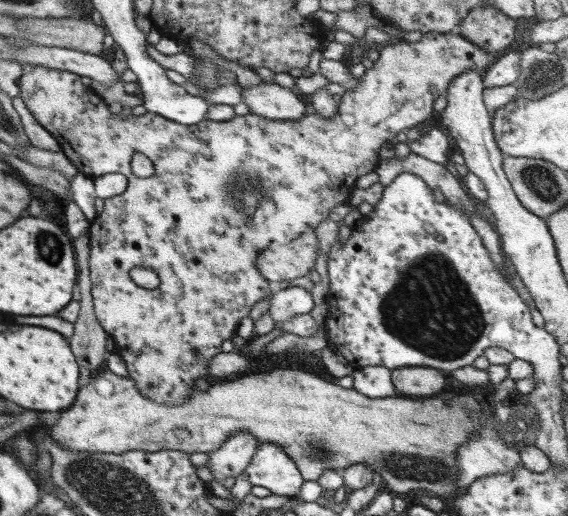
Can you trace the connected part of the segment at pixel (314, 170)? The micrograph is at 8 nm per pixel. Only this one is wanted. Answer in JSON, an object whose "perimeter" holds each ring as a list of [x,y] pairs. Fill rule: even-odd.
{"perimeter":[[[460,33],[423,34],[421,41],[408,43],[401,41],[388,46],[380,52],[373,67],[366,69],[365,74],[359,79],[359,86],[355,90],[346,91],[342,95],[338,110],[332,117],[323,117],[320,113],[309,113],[301,119],[291,121],[275,121],[260,115],[247,114],[234,116],[227,121],[203,120],[202,122],[188,126],[175,120],[167,119],[158,113],[146,112],[139,117],[134,115],[125,116],[121,112],[113,114],[109,112],[106,101],[90,87],[81,83],[81,77],[69,71],[49,69],[42,65],[23,65],[22,75],[19,79],[20,98],[25,102],[26,108],[31,115],[59,142],[61,152],[73,163],[80,173],[87,176],[101,176],[105,174],[121,173],[128,179],[126,190],[119,195],[105,199],[103,211],[99,213],[91,226],[87,229],[90,241],[90,278],[92,281],[92,297],[94,298],[94,314],[101,327],[114,341],[114,353],[117,353],[126,363],[128,377],[130,377],[141,392],[155,403],[161,405],[177,405],[188,401],[194,392],[195,379],[211,377],[208,368],[210,359],[221,353],[221,343],[225,339],[232,339],[236,335],[237,326],[243,317],[250,315],[250,311],[261,299],[267,298],[273,293],[272,283],[266,280],[257,269],[256,259],[262,249],[267,249],[273,242],[286,243],[301,233],[315,233],[317,225],[329,218],[334,207],[345,203],[348,199],[356,199],[358,194],[355,182],[358,177],[371,173],[376,169],[380,160],[380,150],[387,141],[396,141],[402,137],[404,131],[415,127],[417,123],[423,123],[433,115],[434,103],[438,97],[447,94],[447,87],[457,76],[465,71],[477,71],[483,73],[489,65],[489,55],[481,47],[469,43]],[[135,152],[143,153],[153,162],[155,173],[151,177],[137,177],[132,173],[131,160]],[[134,267],[152,269],[158,276],[160,284],[156,289],[144,289],[139,287],[130,276]]]}

